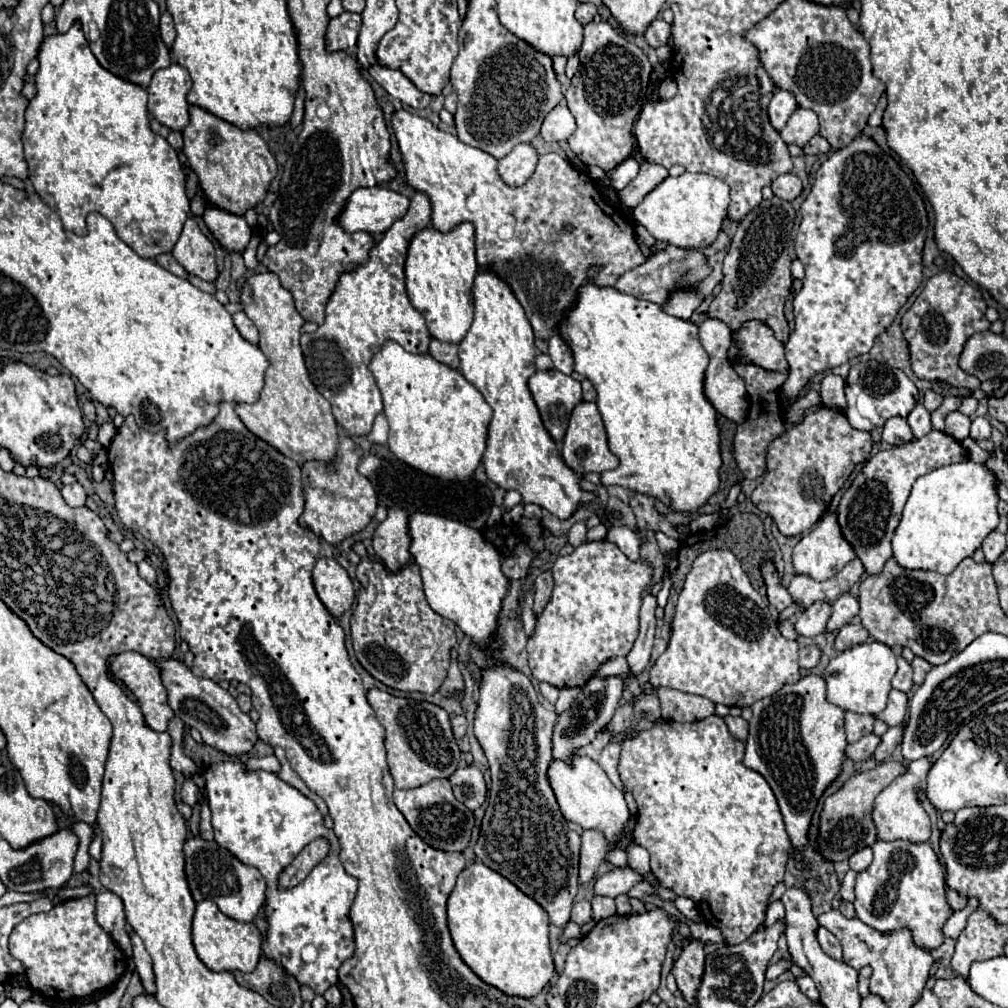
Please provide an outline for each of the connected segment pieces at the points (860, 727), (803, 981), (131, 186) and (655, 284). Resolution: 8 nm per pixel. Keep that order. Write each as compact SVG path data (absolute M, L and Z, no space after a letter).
M846 712L846 738L848 742L856 742L866 734L872 734L874 728L874 716L864 716L864 714L856 714L856 712Z
M800 976L800 978L796 978L796 982L798 982L800 990L802 990L802 992L804 992L808 998L812 998L812 1000L818 1000L818 990L816 990L816 984L812 982L812 978Z
M78 20L68 32L46 36L36 58L40 68L34 74L36 96L28 102L24 114L24 154L38 196L62 218L68 232L82 236L86 216L90 212L100 212L112 222L116 234L142 258L156 258L158 254L172 252L190 214L190 202L186 198L184 172L176 150L150 128L146 88L124 82L116 78L116 74L104 70L92 54Z
M666 246L664 250L652 254L646 264L640 264L628 272L624 272L618 282L616 288L620 292L632 294L636 298L644 298L656 304L664 304L668 300L668 296L678 288L678 290L698 290L698 284L710 276L712 268L708 266L706 256L700 250L686 250L686 248L678 248L678 246Z

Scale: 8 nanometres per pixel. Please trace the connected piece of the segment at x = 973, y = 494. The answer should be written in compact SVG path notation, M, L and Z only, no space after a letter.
M972 460L936 468L920 476L902 510L902 520L892 538L894 560L902 568L950 574L964 558L972 556L982 540L998 526L996 476Z

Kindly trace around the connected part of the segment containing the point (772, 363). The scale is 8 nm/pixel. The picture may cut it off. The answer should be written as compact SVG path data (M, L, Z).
M744 322L744 326L732 332L732 350L728 350L730 362L752 362L764 370L786 372L788 362L784 358L784 344L772 334L764 322Z

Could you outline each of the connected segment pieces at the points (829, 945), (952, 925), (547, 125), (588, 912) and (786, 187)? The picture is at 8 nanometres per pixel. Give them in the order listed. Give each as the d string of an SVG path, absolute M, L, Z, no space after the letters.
M820 926L820 928L816 930L816 938L818 938L822 950L824 950L828 956L832 956L832 958L836 958L836 960L842 960L842 946L840 946L840 942L836 940L836 936L834 936L832 932L828 932L826 928Z
M970 898L968 900L967 906L959 911L955 911L946 921L943 927L943 933L946 937L952 939L958 938L962 930L964 930L967 919L978 908L978 899Z
M562 102L544 118L540 136L546 142L564 142L574 130L576 130L576 120L568 110L568 106Z
M580 900L580 902L574 902L574 906L572 906L572 922L576 922L576 924L584 924L584 922L588 922L592 918L592 906L590 906L590 902L588 900Z
M782 174L772 182L772 190L778 198L792 202L802 192L802 182L796 174Z

